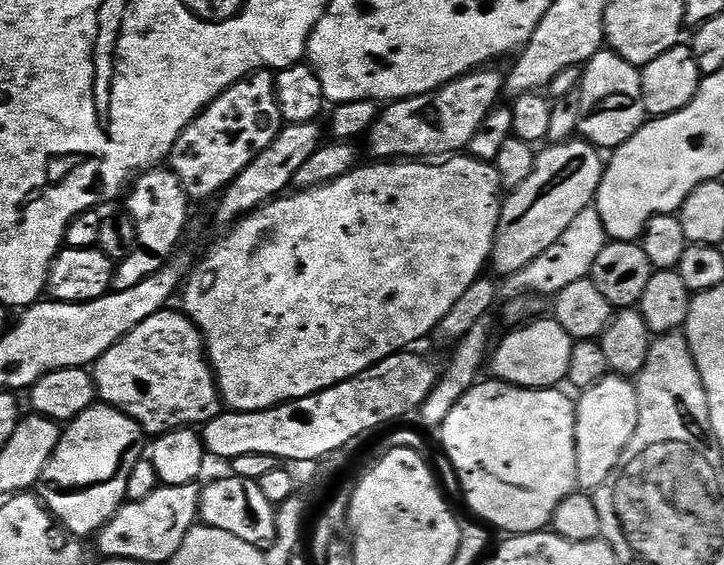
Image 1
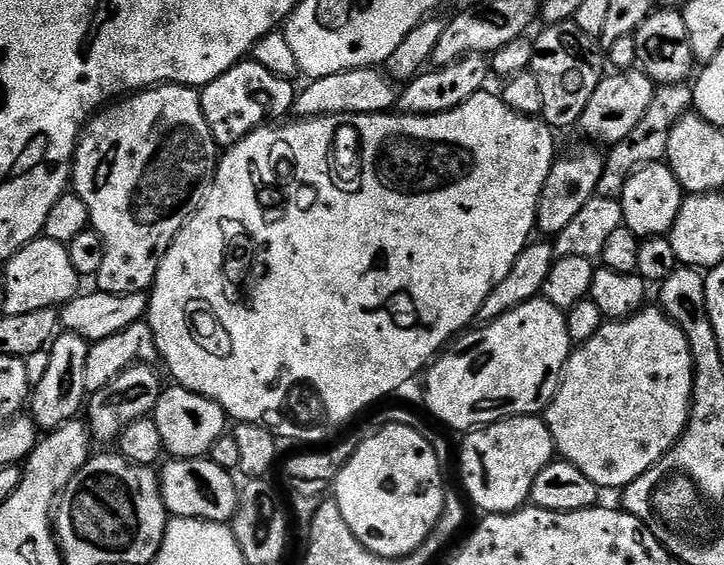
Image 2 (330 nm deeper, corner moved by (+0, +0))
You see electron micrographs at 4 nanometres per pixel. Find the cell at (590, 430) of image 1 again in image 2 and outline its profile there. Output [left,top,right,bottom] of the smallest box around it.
[546,306,694,490]

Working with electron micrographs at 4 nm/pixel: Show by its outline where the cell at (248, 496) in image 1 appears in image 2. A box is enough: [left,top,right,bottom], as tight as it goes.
[159,458,240,524]

